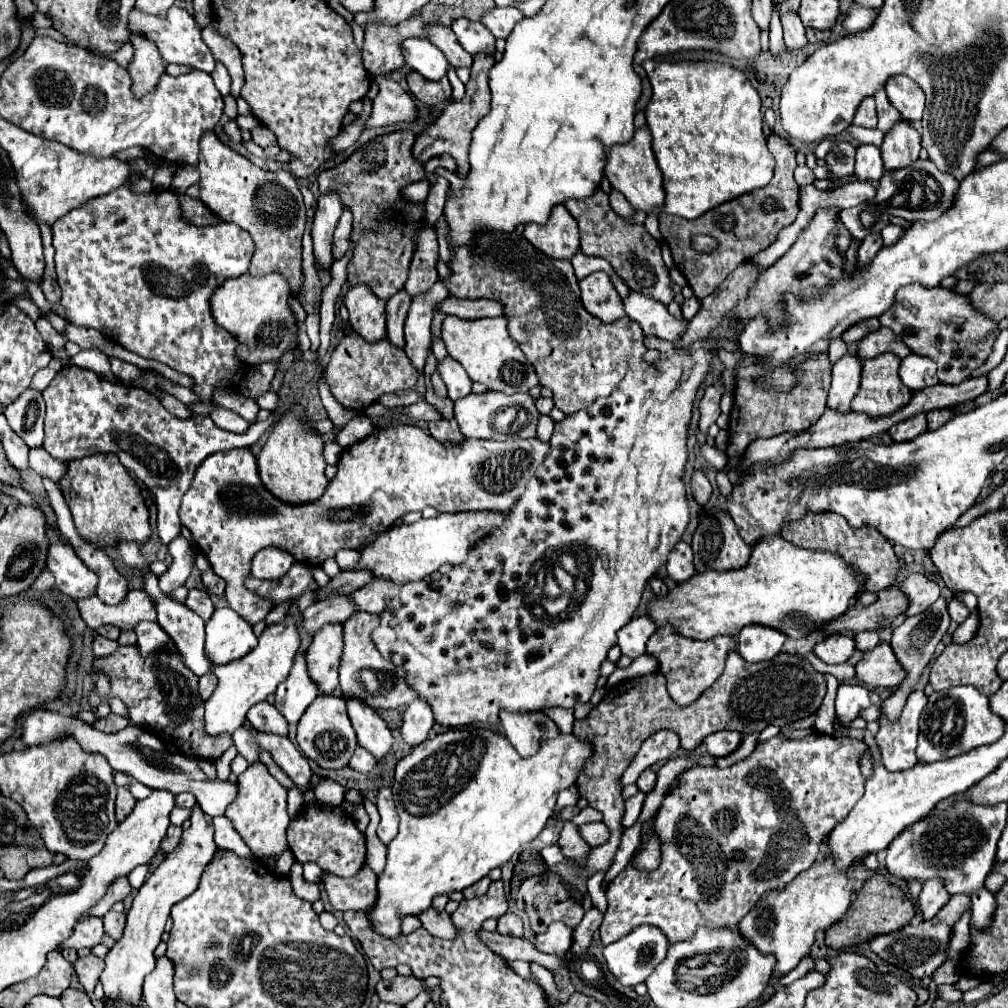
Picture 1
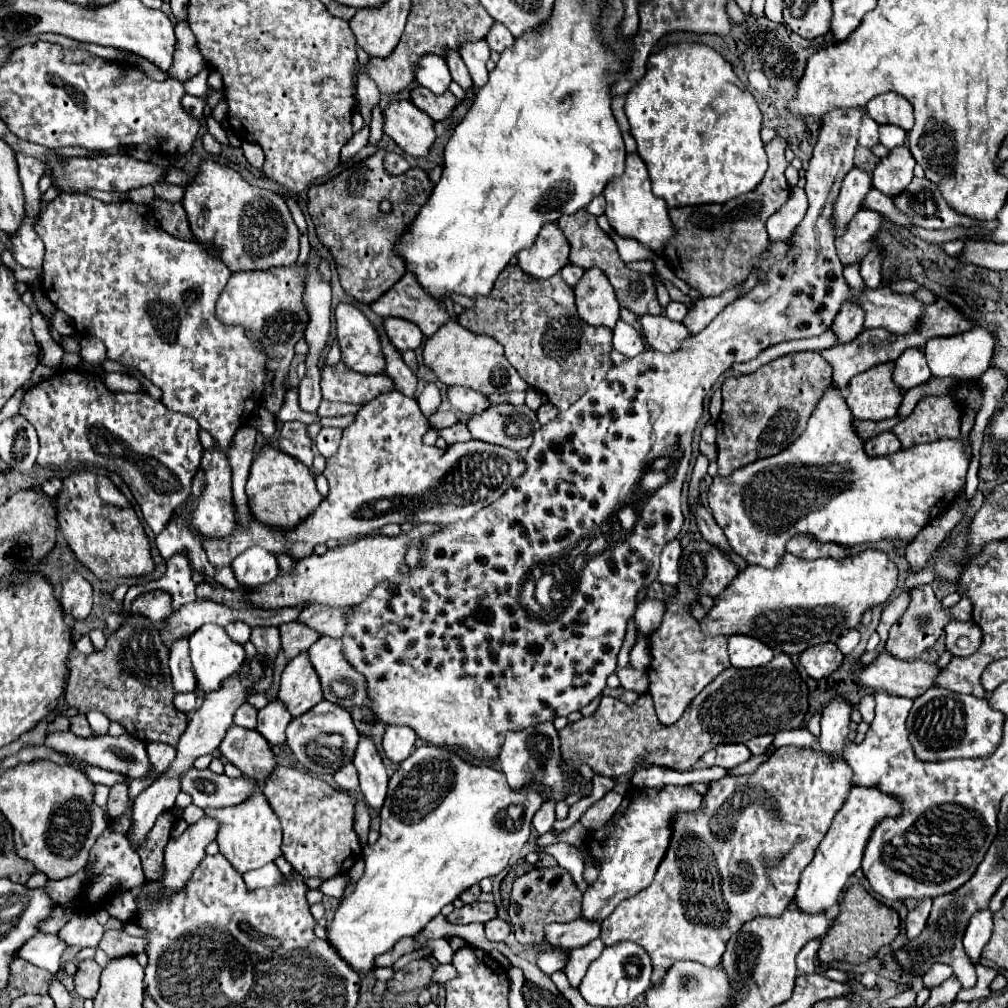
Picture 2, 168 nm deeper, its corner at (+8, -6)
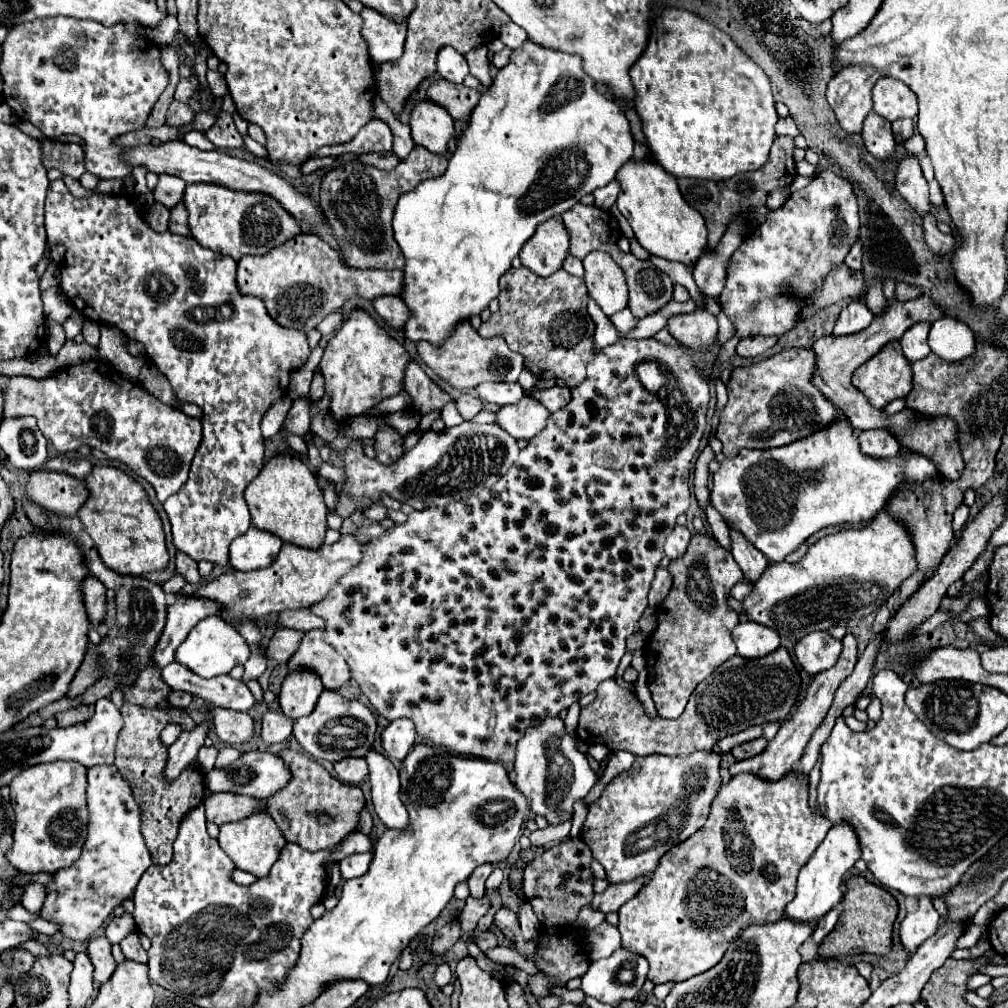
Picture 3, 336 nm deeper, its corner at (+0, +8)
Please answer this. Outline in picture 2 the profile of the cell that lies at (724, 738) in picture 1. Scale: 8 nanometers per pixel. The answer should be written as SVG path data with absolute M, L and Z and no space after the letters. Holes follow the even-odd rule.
M723 744L723 746L717 746L717 766L721 768L733 768L737 764L743 764L751 758L751 752L749 748L743 744L743 746L735 746L735 744Z

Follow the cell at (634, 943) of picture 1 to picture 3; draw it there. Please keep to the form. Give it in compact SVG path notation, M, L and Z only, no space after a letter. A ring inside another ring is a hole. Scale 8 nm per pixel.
M627 948L615 950L609 958L601 958L597 962L591 962L589 970L581 978L581 990L587 996L593 996L599 1002L615 1006L619 1000L633 1000L637 992L641 990L643 982L647 980L649 962L647 958L633 954ZM625 966L631 966L635 978L629 984L621 984L617 978L617 972Z

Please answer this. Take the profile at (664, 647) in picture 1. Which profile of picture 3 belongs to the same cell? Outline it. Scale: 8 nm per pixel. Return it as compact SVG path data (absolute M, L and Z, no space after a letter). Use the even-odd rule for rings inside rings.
M693 534L683 558L669 564L669 572L673 576L673 588L669 596L657 608L657 630L645 644L647 656L647 686L651 690L651 698L661 718L679 718L687 706L689 696L693 694L695 686L705 680L717 666L727 662L731 656L737 654L737 648L731 640L731 630L739 624L739 614L727 606L727 596L733 584L743 580L741 568L735 564L731 552L727 552L713 536L707 534Z

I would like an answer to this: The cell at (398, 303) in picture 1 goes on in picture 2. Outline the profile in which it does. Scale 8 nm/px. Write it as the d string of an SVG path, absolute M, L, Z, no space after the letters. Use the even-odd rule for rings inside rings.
M387 336L381 338L383 344L383 354L387 360L387 376L393 380L395 390L399 390L401 394L407 394L409 398L415 398L415 390L417 390L417 376L411 372L411 368L403 362L401 354L395 350L395 346L389 342Z

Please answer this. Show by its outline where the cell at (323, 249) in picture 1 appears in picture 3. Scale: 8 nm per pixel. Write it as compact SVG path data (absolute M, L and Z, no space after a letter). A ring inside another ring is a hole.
M309 396L295 398L293 408L287 414L287 420L283 422L283 428L293 434L307 434L309 432L309 410L311 410Z

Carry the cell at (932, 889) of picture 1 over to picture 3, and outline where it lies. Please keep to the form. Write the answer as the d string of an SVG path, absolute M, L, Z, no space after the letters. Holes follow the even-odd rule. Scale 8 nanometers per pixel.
M919 898L919 908L913 914L907 914L905 920L901 922L901 942L905 946L905 950L915 952L915 948L919 948L919 944L923 944L923 940L927 940L929 936L935 934L935 930L941 924L941 916L939 912L933 908L929 898Z

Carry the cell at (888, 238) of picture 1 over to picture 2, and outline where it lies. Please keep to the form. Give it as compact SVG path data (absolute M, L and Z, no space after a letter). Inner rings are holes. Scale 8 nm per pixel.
M875 244L861 262L861 278L867 288L877 288L881 284L881 252Z

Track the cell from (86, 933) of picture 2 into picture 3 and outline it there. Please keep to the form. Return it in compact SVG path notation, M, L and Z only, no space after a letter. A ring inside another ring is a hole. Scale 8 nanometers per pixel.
M39 918L35 922L31 922L31 926L35 928L35 932L43 934L43 936L53 936L59 932L59 924L53 922L53 920L45 920L45 918Z

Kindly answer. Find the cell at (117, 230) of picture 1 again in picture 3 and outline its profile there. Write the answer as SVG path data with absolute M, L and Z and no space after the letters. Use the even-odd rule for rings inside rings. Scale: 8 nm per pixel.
M53 180L49 184L47 200L45 200L45 230L47 230L49 246L57 246L57 244L65 246L65 256L63 256L63 262L61 262L61 268L59 268L61 270L59 288L63 290L63 294L67 296L71 306L77 308L77 312L81 312L85 318L117 326L125 336L129 336L131 340L141 342L145 346L147 358L159 368L159 372L163 372L167 376L167 380L171 382L171 386L173 386L173 390L177 394L177 398L183 400L183 402L191 402L191 404L197 404L197 406L203 408L201 424L203 424L205 430L203 430L201 446L199 446L199 450L197 450L195 458L193 458L189 480L187 480L187 484L183 484L183 488L177 494L173 494L173 496L169 496L165 500L163 508L165 508L165 512L169 516L169 522L171 522L171 528L173 528L173 544L175 544L177 550L185 552L187 556L195 558L197 562L199 560L207 560L207 562L213 562L217 566L227 566L229 564L229 544L237 536L243 536L243 532L247 532L251 528L251 516L249 516L249 508L247 508L247 502L243 498L243 492L249 486L249 482L263 468L263 436L261 436L261 430L259 430L259 422L261 422L263 414L267 412L267 408L285 394L287 384L289 384L289 370L299 368L299 366L303 366L307 362L309 346L307 346L305 332L281 328L267 314L263 300L259 300L255 296L241 296L239 294L237 284L235 284L237 262L233 258L227 256L227 260L225 260L225 258L217 256L215 252L203 248L193 236L179 236L179 234L171 234L171 232L163 232L163 234L155 232L147 224L145 216L137 210L135 202L129 196L121 196L121 194L93 194L91 198L75 198L75 196L71 196L71 192L63 184L63 180Z

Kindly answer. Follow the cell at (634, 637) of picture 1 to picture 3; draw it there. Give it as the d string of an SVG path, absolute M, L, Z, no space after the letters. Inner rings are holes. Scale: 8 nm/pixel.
M657 568L653 586L649 590L649 606L657 608L661 604L661 600L669 594L669 590L671 590L671 574L669 574L669 570L667 568Z

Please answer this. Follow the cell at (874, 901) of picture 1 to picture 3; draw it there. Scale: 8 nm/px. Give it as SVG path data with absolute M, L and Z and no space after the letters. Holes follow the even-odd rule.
M851 876L845 882L847 890L841 900L843 912L839 916L837 926L833 932L819 944L819 956L823 958L837 958L837 956L847 956L847 954L889 954L891 944L893 944L893 924L897 920L897 900L883 888L871 884L863 876Z

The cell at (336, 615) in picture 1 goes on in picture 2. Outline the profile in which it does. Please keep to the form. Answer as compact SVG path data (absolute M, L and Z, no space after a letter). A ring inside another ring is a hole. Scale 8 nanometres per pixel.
M289 622L285 626L279 626L279 632L281 632L281 648L287 660L295 658L301 652L307 652L309 646L319 638L315 630L309 630L299 622Z

